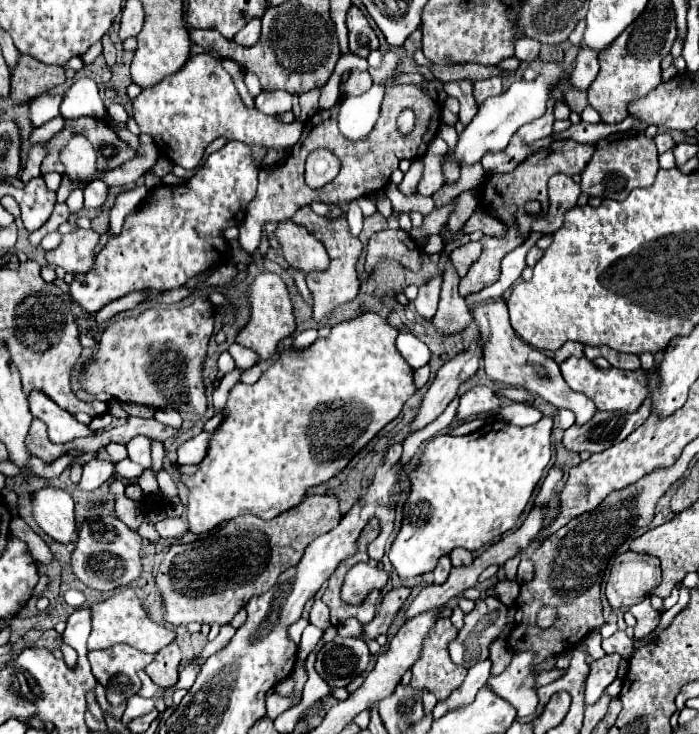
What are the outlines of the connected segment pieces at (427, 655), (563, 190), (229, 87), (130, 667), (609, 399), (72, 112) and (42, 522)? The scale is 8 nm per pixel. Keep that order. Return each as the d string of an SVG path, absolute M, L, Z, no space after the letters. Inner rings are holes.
M439 619L433 625L433 631L423 641L421 657L411 667L413 679L411 685L421 689L429 689L437 695L437 699L447 699L451 691L457 689L457 685L465 679L467 671L465 667L459 667L451 661L447 645L457 637L457 629L451 621Z
M553 175L549 179L549 213L533 223L533 231L541 231L543 235L555 233L563 223L565 211L577 205L581 195L581 187L567 175Z
M201 53L189 59L189 63L185 63L185 67L181 67L181 71L167 75L161 83L147 87L141 91L141 95L137 99L133 99L133 119L137 121L141 133L147 133L153 137L153 141L157 143L157 149L161 151L161 155L169 157L171 161L175 161L175 165L181 165L185 169L195 169L203 157L205 147L217 139L217 137L225 137L225 139L235 139L235 141L243 141L247 145L261 145L261 147L283 147L283 149L291 149L303 131L303 125L299 121L293 121L289 125L279 123L277 119L257 111L255 107L245 107L245 103L241 101L237 89L233 87L231 75L221 67L221 61L211 57L209 53Z
M115 645L105 651L89 651L91 671L107 689L107 701L121 705L141 689L138 671L145 668L156 654L148 654L133 647Z
M569 357L567 361L561 363L561 373L573 391L579 391L587 395L589 399L593 399L597 409L601 411L633 413L641 407L641 403L647 397L647 371L645 369L637 369L637 371L625 371L625 369L615 369L615 367L601 369L587 357L581 357L581 359Z
M89 77L77 79L75 83L85 83L87 87L69 87L65 91L63 103L61 103L61 115L67 119L73 117L89 116L96 119L106 119L107 109L99 97L97 83Z
M43 487L33 491L33 519L35 523L59 543L75 543L77 527L73 515L73 499L69 493Z

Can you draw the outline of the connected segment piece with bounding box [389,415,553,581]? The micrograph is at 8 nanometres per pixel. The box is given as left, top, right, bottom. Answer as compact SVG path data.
M543 415L537 423L527 427L517 427L507 421L493 421L463 437L443 433L427 441L419 463L407 475L411 493L403 505L401 529L389 549L389 559L399 577L409 581L417 575L433 571L439 557L451 553L455 547L479 551L509 531L529 503L533 489L551 459L551 429L553 417Z

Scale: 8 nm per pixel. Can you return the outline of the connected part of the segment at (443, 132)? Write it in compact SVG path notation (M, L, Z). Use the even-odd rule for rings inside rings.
M441 125L441 127L439 127L439 137L443 137L443 139L447 141L449 149L453 149L455 143L457 143L457 131L455 131L455 127L451 127L451 125Z

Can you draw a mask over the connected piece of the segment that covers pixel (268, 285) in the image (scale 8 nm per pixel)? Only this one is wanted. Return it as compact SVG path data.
M263 271L253 281L247 297L249 297L249 303L251 303L253 311L251 311L251 319L249 319L247 327L243 331L239 331L237 343L255 349L261 359L271 359L273 353L275 353L275 349L277 349L277 343L281 339L291 337L293 331L295 331L295 317L291 313L289 291L287 291L287 287L285 287L285 283L281 281L279 275Z

